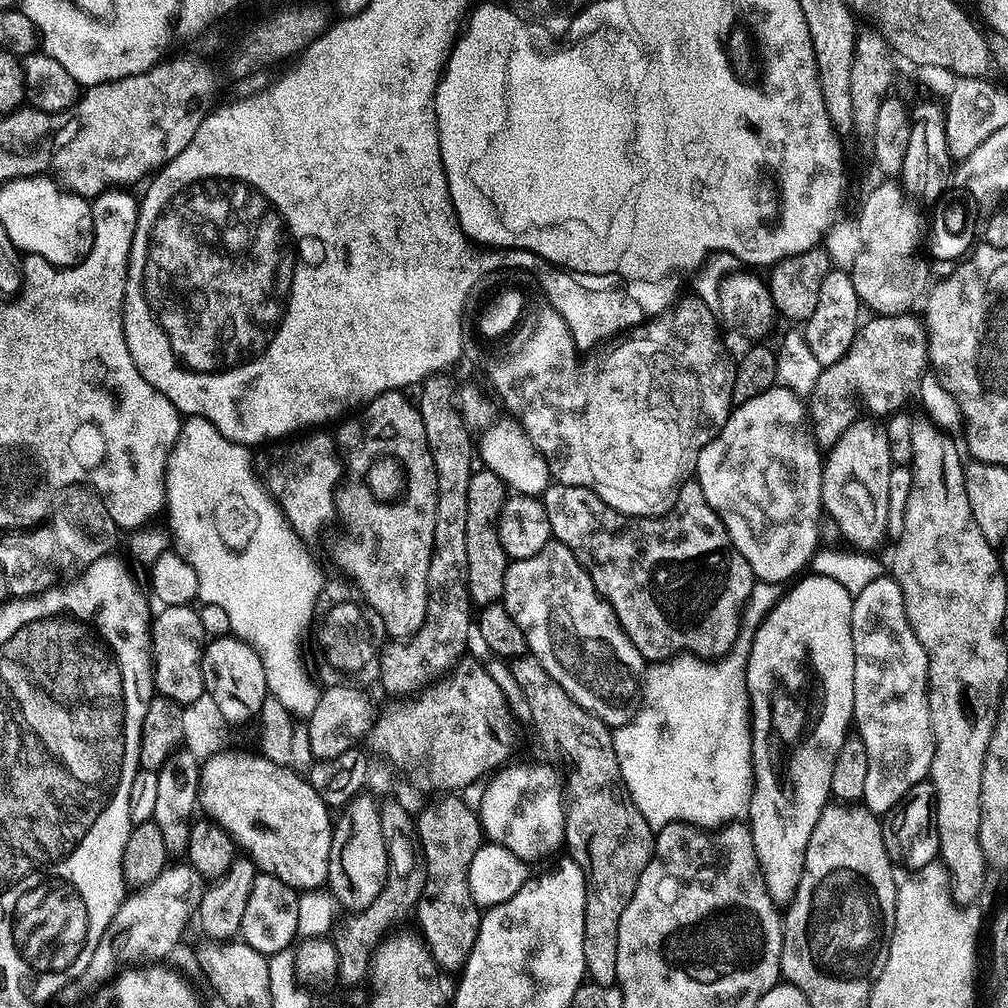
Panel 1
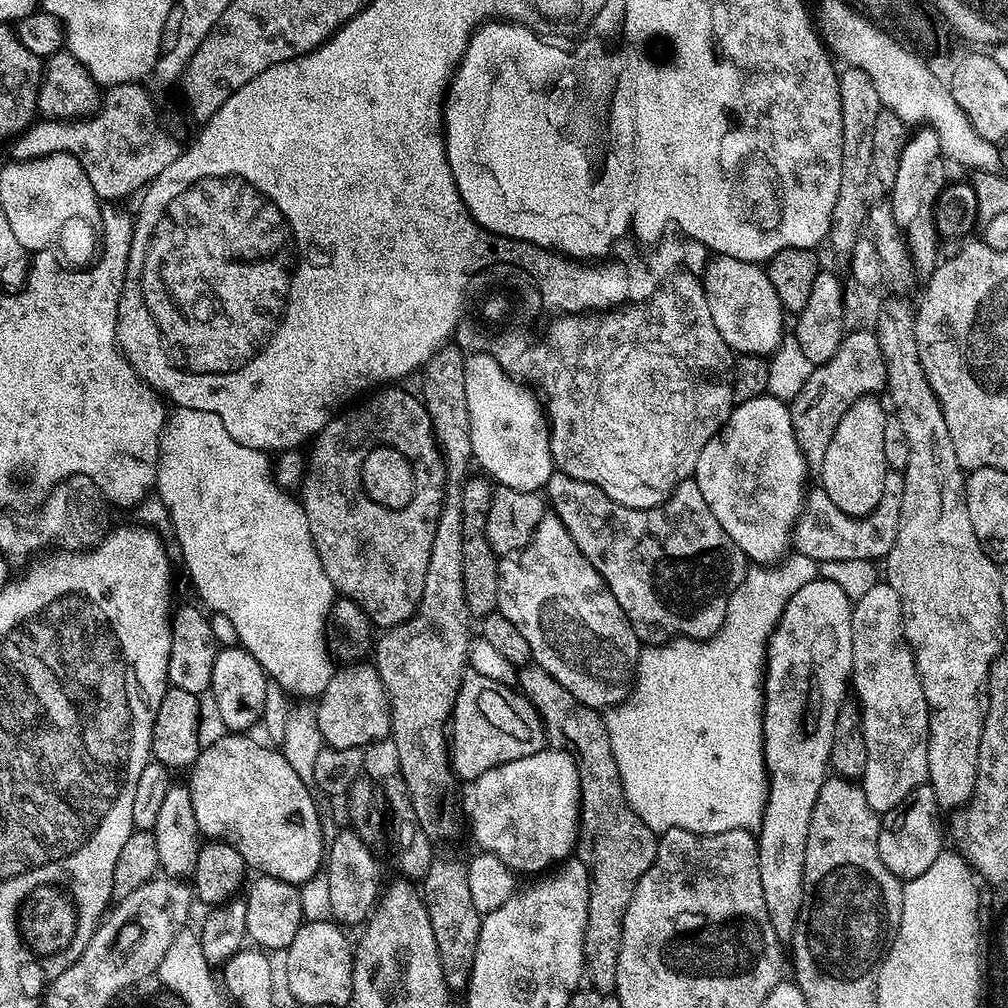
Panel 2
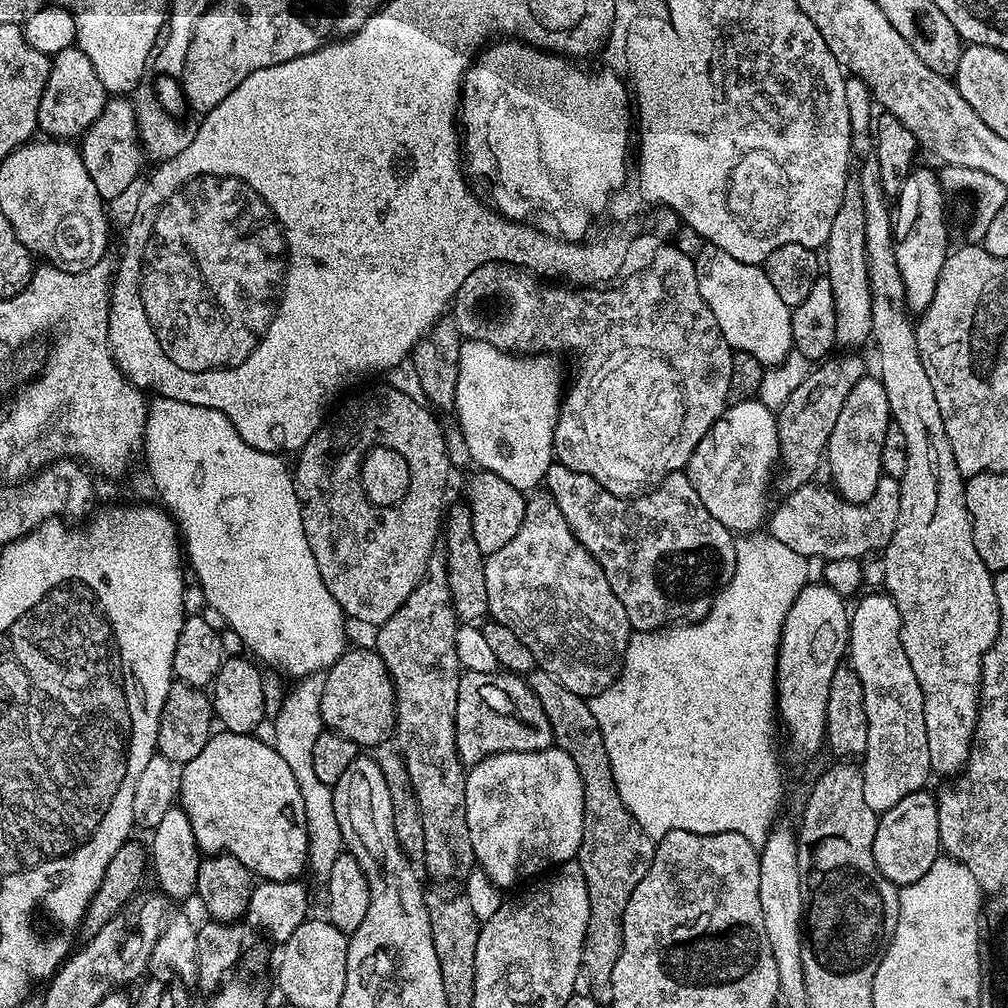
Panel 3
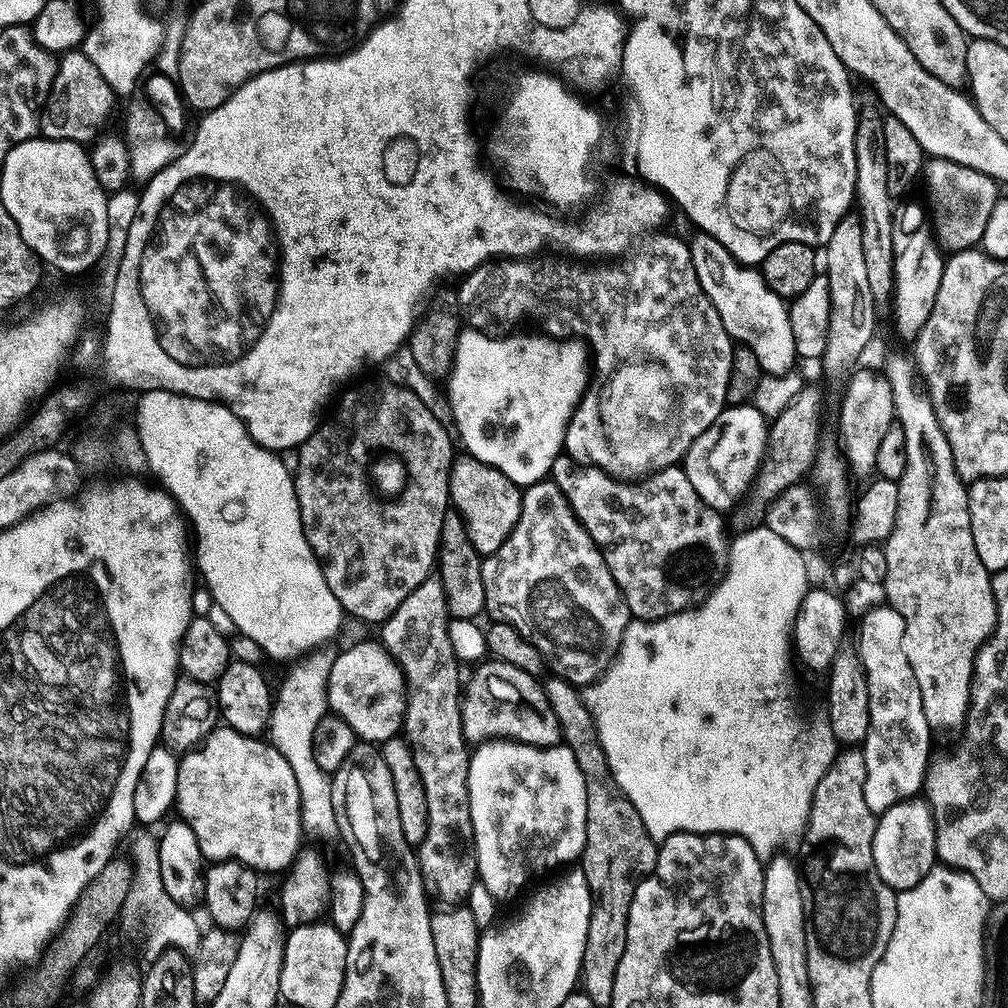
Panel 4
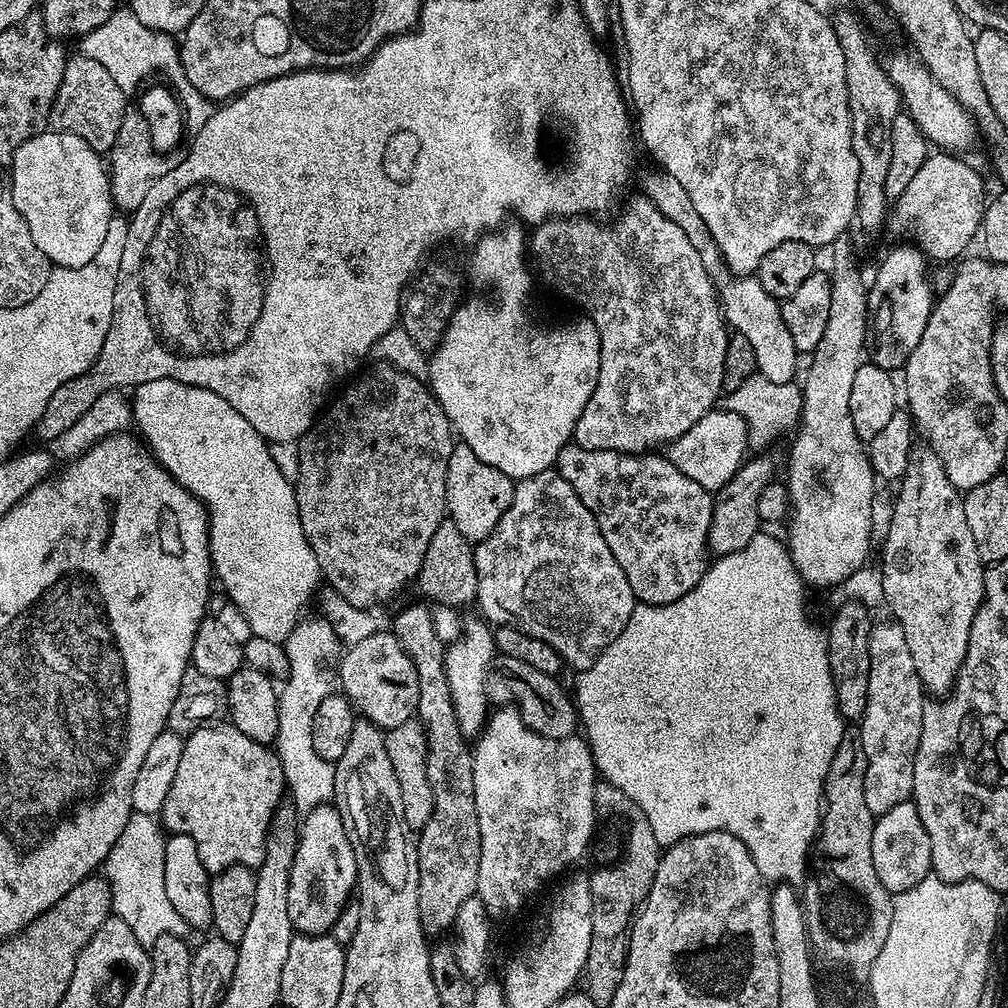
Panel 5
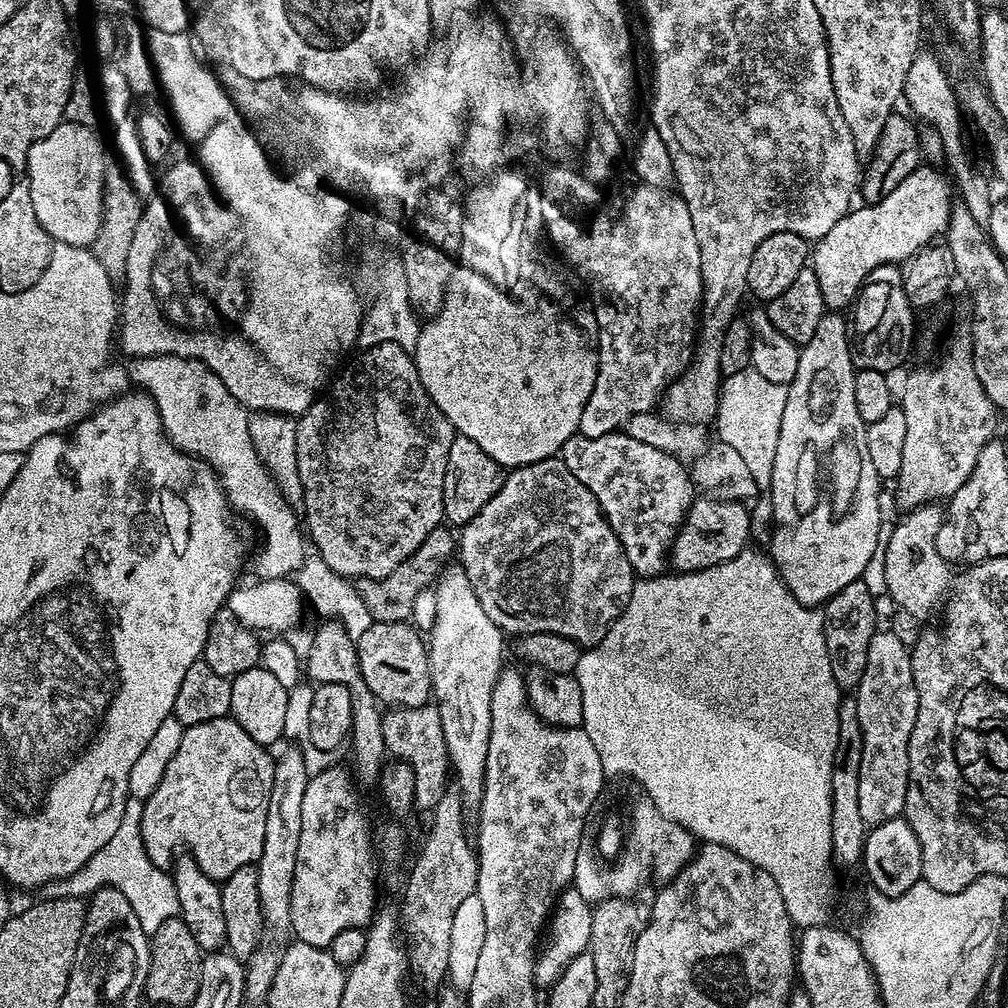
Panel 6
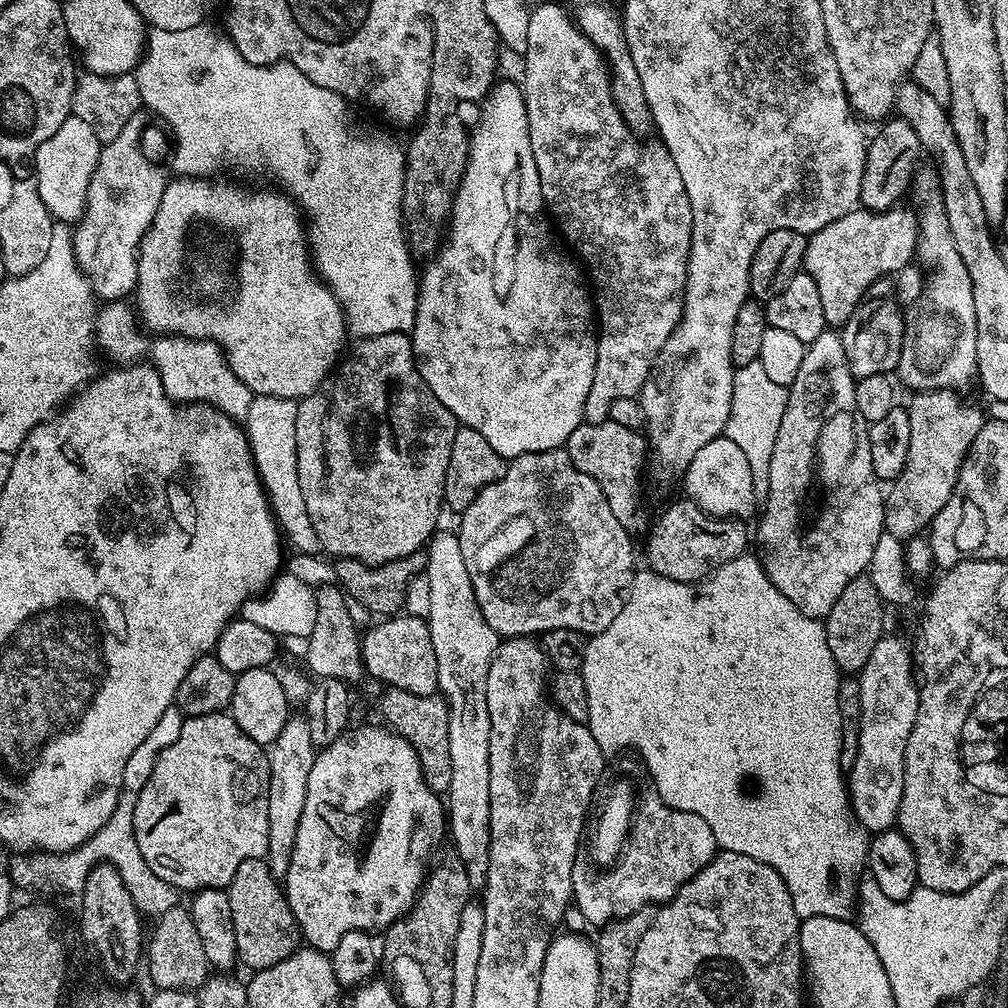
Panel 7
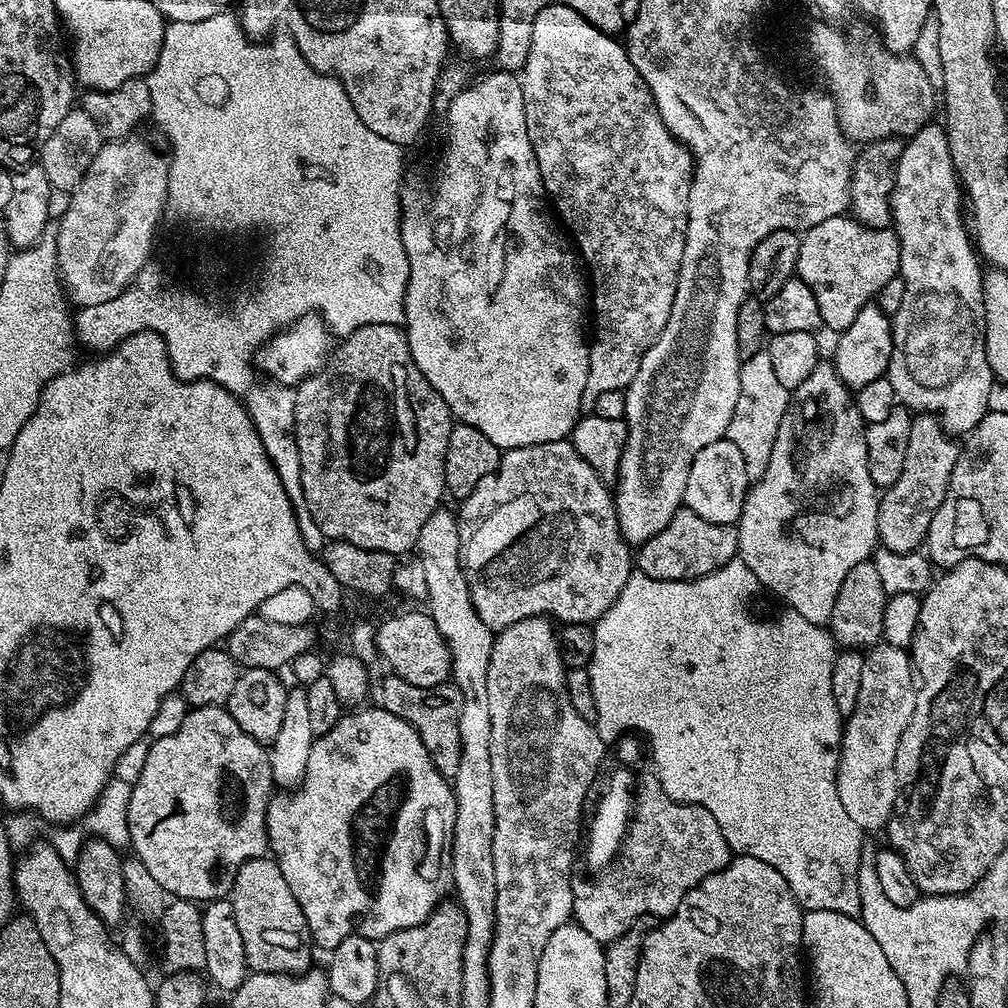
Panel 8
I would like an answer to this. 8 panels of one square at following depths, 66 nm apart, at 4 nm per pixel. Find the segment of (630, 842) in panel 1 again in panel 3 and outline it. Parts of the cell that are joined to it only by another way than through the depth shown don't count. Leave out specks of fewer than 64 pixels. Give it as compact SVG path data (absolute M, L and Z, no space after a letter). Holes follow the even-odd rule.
M535 671L527 677L530 687L550 718L555 747L560 748L578 766L584 795L584 825L578 853L578 867L586 878L586 890L590 898L590 918L586 926L586 938L582 950L582 976L588 979L587 995L593 996L605 1006L614 998L614 962L622 950L622 922L626 914L626 902L634 894L634 886L646 878L654 862L656 844L638 826L634 814L622 802L614 774L610 766L610 754L606 754L606 742L602 742L602 730L594 722L588 700L562 686L548 672Z

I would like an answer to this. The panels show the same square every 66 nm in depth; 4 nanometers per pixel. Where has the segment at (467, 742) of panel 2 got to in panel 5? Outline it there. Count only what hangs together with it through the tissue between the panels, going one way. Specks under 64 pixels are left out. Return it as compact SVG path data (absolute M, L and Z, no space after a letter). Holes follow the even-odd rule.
M497 655L492 661L492 672L500 679L500 688L509 696L524 724L546 738L561 740L567 736L577 735L578 713L573 697L559 683L557 677L542 674L542 670L534 670L534 666L526 666L526 662L518 662L514 658Z

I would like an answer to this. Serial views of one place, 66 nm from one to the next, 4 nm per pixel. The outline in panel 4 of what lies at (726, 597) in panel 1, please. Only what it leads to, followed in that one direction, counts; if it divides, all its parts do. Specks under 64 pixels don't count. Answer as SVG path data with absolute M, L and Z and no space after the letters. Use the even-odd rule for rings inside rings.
M561 454L552 463L550 479L562 494L566 494L566 502L570 502L574 514L600 547L606 566L610 566L610 574L614 574L614 582L618 582L618 590L624 595L629 613L637 620L666 618L699 604L728 567L730 540L724 537L725 517L698 498L698 490L690 486L690 478L686 478L683 467L664 468L629 482L602 468L580 464L571 456Z

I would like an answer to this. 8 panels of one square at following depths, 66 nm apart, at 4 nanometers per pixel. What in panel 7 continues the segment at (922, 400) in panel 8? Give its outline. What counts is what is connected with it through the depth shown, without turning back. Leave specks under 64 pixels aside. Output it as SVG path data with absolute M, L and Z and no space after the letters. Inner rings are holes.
M935 167L923 168L915 173L910 196L916 199L914 208L918 213L915 259L928 267L928 281L924 293L903 313L904 337L895 371L901 382L916 392L933 392L935 388L964 390L971 380L973 383L978 358L974 286L970 286L966 262L962 262L962 254L954 246L954 234L950 234L939 171Z

